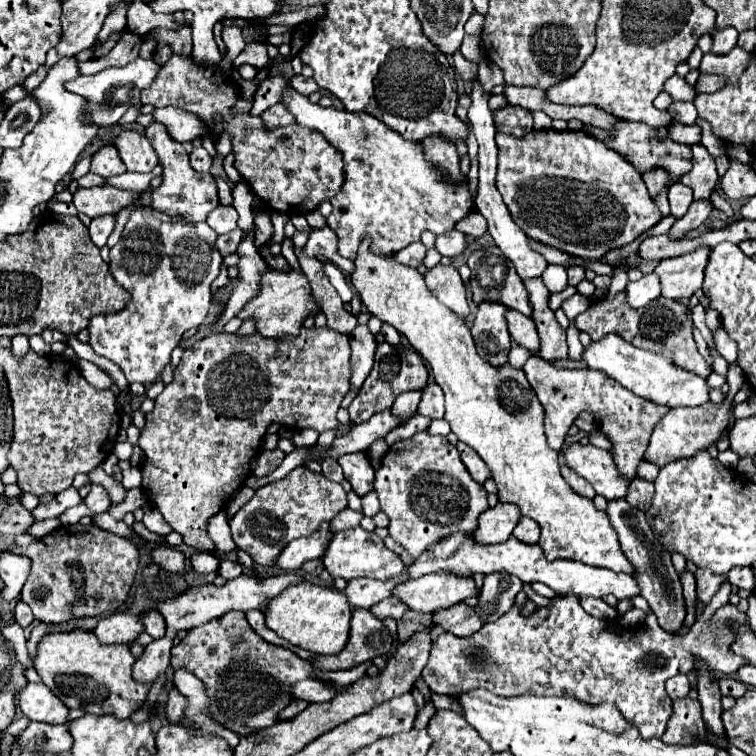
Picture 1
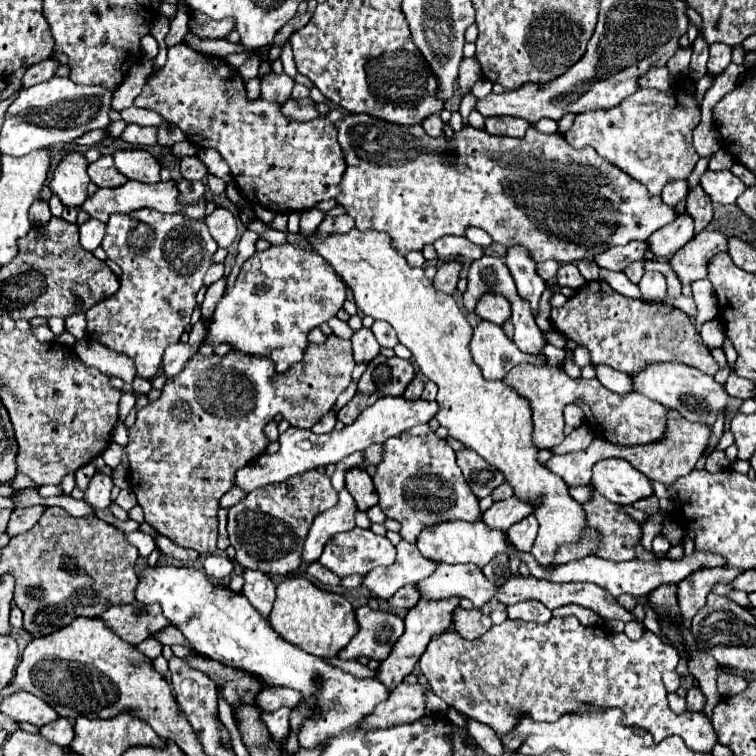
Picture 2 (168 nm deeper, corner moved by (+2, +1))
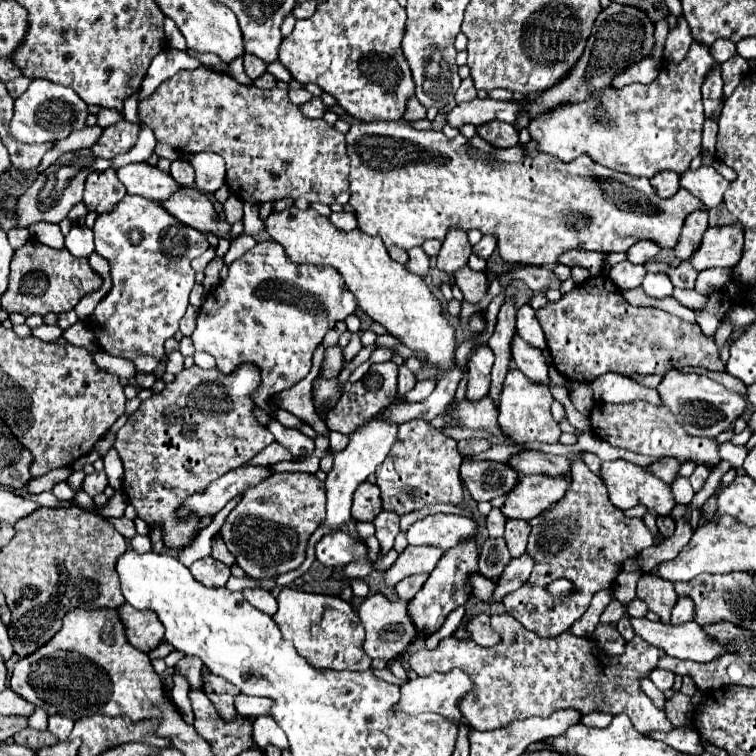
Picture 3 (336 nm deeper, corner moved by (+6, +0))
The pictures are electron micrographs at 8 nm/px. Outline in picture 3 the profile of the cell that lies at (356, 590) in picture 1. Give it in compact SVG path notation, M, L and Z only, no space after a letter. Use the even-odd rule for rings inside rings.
M408 546L398 554L398 560L388 570L384 570L384 586L394 588L402 578L410 574L430 574L440 556L442 550L436 550L434 546Z

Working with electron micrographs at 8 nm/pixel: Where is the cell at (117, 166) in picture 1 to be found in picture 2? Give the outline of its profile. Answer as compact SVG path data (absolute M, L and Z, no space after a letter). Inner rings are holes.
M104 155L96 163L90 163L88 177L96 187L108 187L108 189L114 189L126 183L126 177L122 177L122 173L114 169L114 159L110 155Z

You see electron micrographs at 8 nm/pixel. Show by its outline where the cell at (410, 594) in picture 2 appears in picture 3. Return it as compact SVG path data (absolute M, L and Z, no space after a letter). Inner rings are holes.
M414 574L414 576L408 576L402 582L398 582L398 586L396 586L398 598L404 602L412 600L414 594L418 594L418 590L422 588L422 582L426 582L426 578L428 578L428 574Z

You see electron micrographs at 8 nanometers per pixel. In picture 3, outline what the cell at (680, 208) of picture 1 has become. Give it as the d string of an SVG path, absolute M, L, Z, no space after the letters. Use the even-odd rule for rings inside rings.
M660 172L650 180L650 184L654 186L654 190L660 198L670 198L680 188L680 176L676 172Z

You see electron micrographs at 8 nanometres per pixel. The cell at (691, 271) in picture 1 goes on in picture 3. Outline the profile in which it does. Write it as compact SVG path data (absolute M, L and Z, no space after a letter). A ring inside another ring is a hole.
M734 222L730 226L712 226L702 238L702 246L692 254L690 264L696 272L720 266L732 268L742 256L742 224Z

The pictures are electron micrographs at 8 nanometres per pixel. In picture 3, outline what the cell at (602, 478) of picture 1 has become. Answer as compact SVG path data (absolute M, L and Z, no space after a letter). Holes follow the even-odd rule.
M626 460L604 462L600 466L600 476L608 488L610 502L614 506L618 506L620 510L628 510L628 508L634 508L636 504L644 504L648 510L652 510L660 516L668 516L670 510L676 506L672 492L670 492L670 486L664 484L662 480L658 480L656 476L652 476L650 472L646 472L642 466L636 466L632 462L626 462Z

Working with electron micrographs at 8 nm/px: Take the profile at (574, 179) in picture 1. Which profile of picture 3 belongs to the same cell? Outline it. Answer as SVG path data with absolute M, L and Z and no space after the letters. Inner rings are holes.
M360 122L360 124L350 126L350 132L346 134L346 150L348 150L346 154L350 158L350 168L352 168L350 170L350 206L354 208L358 228L362 232L370 234L370 236L380 236L386 242L388 248L398 246L402 250L410 250L414 246L422 246L422 242L426 242L430 238L444 240L450 228L462 228L462 230L478 228L484 234L494 234L502 260L512 262L512 264L520 262L520 264L526 264L526 266L554 266L566 250L574 250L574 248L610 254L610 252L626 252L632 244L636 244L640 240L654 240L662 248L674 248L676 242L678 242L678 236L680 236L680 230L684 226L686 216L704 206L686 188L680 188L672 198L662 200L654 194L654 188L650 186L648 178L634 178L634 176L628 176L628 174L622 174L622 172L614 172L610 168L600 166L598 162L594 162L586 154L578 156L574 162L554 160L554 156L542 154L534 140L530 140L528 144L518 144L518 146L512 146L512 148L498 150L496 146L490 146L486 140L482 140L478 134L470 140L462 134L458 134L456 138L450 140L450 138L444 136L444 132L416 130L408 122Z

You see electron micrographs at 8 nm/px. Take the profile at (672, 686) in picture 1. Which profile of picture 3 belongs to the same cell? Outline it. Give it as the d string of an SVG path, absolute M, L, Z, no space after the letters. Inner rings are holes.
M654 670L650 674L650 680L656 684L656 688L660 688L662 692L670 690L672 684L674 684L674 672L668 672L668 670Z

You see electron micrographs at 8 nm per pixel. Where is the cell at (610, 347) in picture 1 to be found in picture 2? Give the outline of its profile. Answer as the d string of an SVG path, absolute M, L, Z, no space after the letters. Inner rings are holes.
M662 363L662 365L648 365L642 373L634 375L634 389L658 403L662 403L666 409L676 409L682 413L682 417L690 423L702 423L712 425L716 417L724 411L728 411L728 393L724 385L716 383L714 377L684 365L684 363Z

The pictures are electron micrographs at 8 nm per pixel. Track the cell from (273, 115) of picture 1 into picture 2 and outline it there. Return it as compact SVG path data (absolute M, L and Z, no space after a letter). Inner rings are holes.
M306 97L306 99L288 99L284 105L282 105L282 113L286 113L288 117L296 119L296 121L310 121L310 119L316 119L320 117L320 113L316 111L316 103Z

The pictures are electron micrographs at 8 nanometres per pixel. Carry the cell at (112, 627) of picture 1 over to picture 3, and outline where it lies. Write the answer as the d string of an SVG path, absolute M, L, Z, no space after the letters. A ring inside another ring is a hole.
M122 604L118 614L126 626L126 638L134 648L150 652L164 638L164 626L152 610L136 610L130 604Z

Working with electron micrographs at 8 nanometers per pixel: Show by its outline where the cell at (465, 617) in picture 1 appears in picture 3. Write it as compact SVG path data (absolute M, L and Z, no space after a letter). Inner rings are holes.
M478 614L472 620L468 620L466 630L470 632L470 638L480 646L494 646L498 642L498 634L490 628L488 614Z

